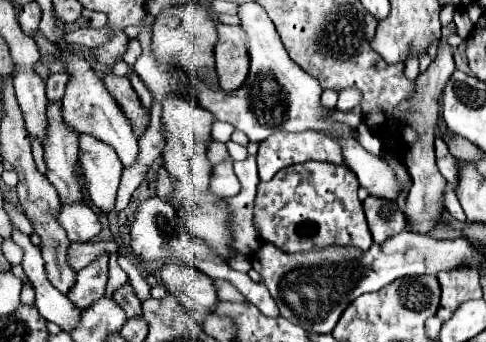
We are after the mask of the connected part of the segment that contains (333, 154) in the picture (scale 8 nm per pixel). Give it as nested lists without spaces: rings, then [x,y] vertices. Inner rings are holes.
[[[319,131],[273,133],[269,139],[265,139],[259,145],[259,153],[257,153],[259,179],[261,181],[269,181],[269,179],[275,177],[275,173],[279,169],[295,165],[295,163],[307,163],[307,161],[325,161],[325,163],[333,163],[333,165],[345,165],[341,143],[331,133],[319,133]]]

